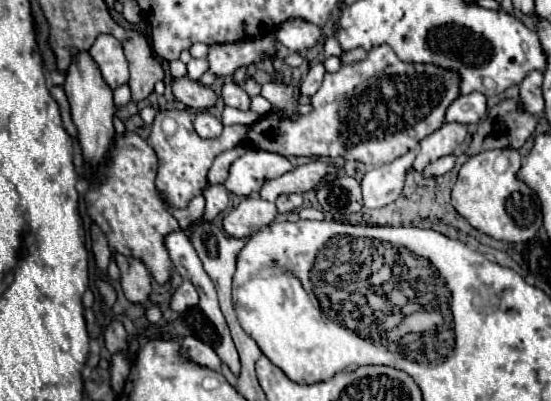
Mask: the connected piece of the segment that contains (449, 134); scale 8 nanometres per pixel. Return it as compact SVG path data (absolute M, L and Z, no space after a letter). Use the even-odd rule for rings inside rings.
M445 122L439 130L435 130L431 136L427 136L419 142L417 158L407 172L422 171L429 162L433 162L441 156L453 154L455 150L459 150L465 136L467 136L467 130L463 124Z

